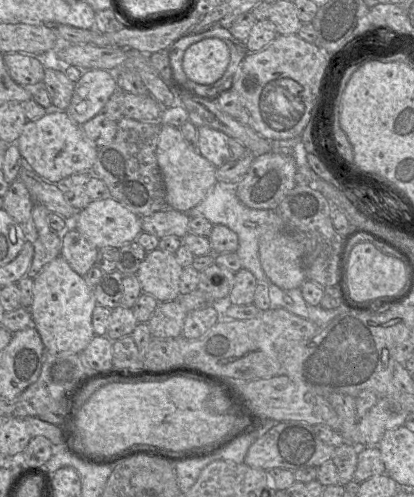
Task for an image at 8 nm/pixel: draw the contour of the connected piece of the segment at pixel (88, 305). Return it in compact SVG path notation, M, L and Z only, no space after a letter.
M58 256L33 278L33 302L30 307L32 325L38 331L49 353L82 354L95 333L92 315L98 305L93 288L77 274L69 263Z

